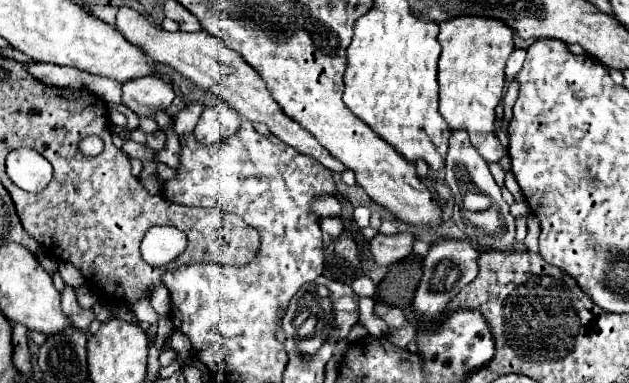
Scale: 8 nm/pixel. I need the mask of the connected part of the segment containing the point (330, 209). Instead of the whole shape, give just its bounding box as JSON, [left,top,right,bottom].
[312,194,340,216]

